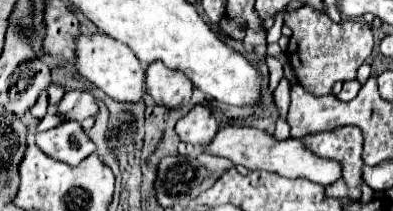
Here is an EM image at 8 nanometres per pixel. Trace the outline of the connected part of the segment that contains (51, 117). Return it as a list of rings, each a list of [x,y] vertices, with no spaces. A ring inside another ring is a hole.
[[[47,112],[45,117],[39,122],[36,129],[38,132],[47,131],[49,129],[52,129],[62,121],[63,118],[59,116],[57,112]]]

